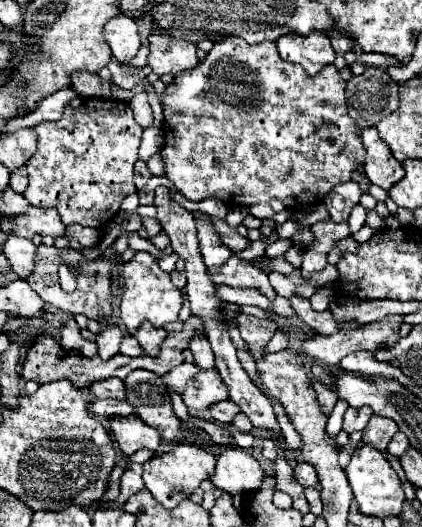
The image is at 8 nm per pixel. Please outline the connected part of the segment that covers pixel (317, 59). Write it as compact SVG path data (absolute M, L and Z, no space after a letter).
M310 32L308 36L288 34L282 36L276 44L282 60L300 64L308 76L316 76L324 66L334 64L336 58L330 38L322 32Z

